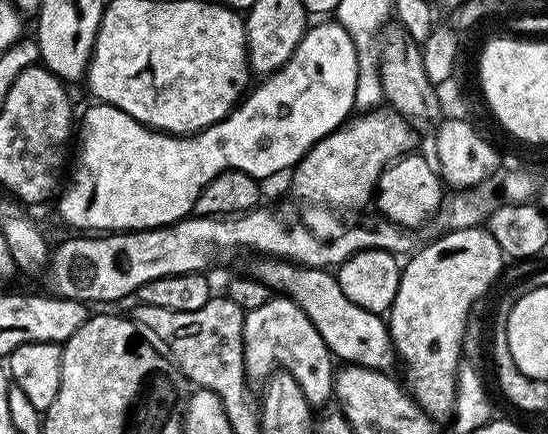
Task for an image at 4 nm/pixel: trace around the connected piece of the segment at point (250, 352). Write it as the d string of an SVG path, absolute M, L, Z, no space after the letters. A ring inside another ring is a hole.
M282 295L272 296L271 300L266 301L261 307L246 310L243 315L243 370L246 376L252 382L253 380L262 382L270 377L277 367L285 370L297 381L297 387L303 392L308 405L318 407L325 404L327 400L329 402L332 400L333 358L331 353L321 339L321 335L317 335L317 327L309 323L305 311L301 311L295 301Z

